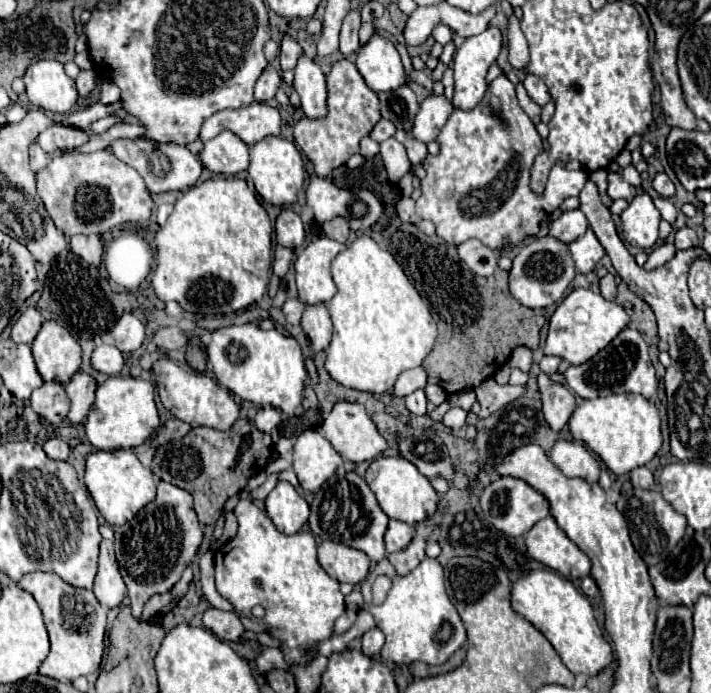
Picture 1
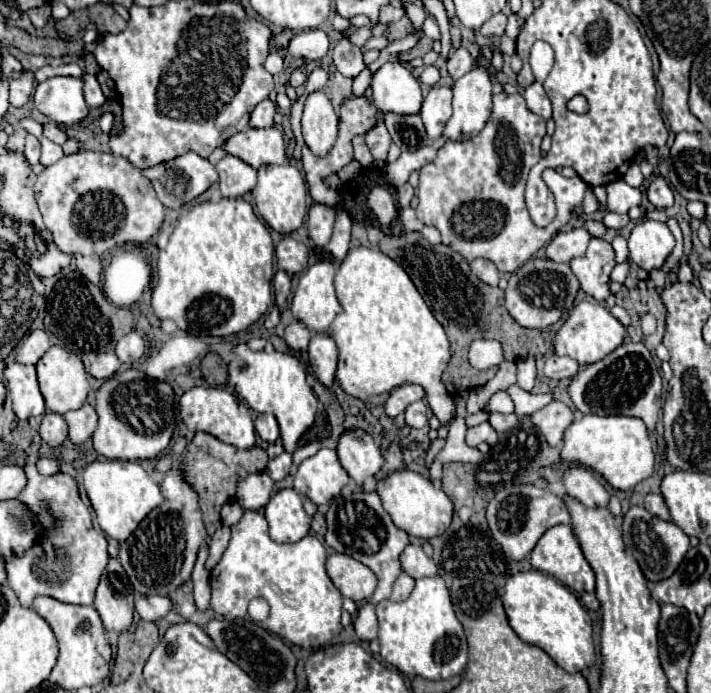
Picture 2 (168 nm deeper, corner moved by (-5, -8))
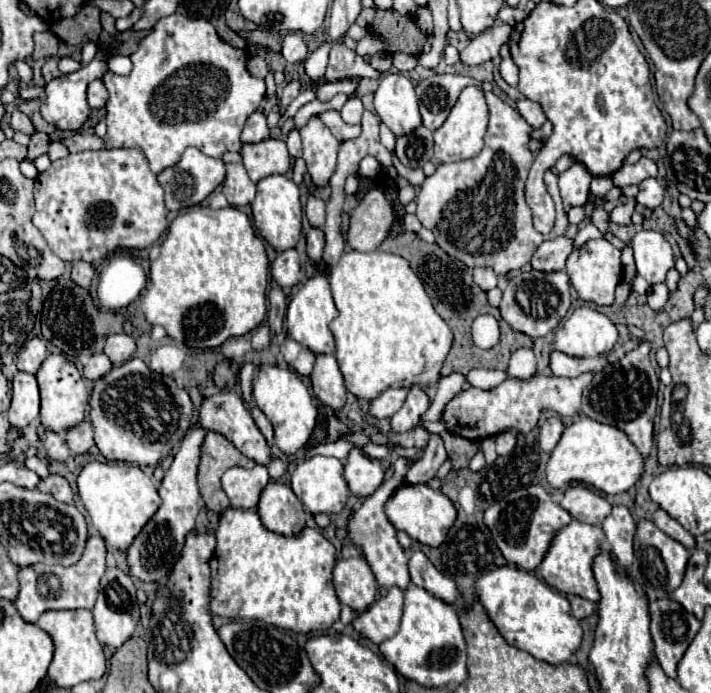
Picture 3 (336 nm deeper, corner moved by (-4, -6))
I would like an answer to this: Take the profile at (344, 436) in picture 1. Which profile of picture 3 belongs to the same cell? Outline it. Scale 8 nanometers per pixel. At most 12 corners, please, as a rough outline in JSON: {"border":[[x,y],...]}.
{"border":[[353,448],[345,480],[357,498],[371,496],[383,482],[383,466]]}

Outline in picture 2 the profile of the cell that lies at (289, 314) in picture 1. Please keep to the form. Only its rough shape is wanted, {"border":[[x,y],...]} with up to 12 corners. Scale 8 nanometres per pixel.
{"border":[[300,320],[284,330],[292,350],[306,350],[312,332]]}

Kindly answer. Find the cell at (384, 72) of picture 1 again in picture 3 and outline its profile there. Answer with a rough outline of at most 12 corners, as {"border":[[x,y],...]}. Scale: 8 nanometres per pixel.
{"border":[[405,74],[381,76],[375,112],[397,138],[421,126]]}

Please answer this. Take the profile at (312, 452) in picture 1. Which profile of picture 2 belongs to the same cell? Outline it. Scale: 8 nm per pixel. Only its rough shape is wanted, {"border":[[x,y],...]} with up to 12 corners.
{"border":[[320,448],[294,476],[294,490],[326,504],[350,476],[336,450]]}

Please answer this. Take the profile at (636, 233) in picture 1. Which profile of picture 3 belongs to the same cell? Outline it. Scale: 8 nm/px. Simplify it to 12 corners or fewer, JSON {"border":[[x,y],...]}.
{"border":[[641,230],[633,238],[637,274],[665,282],[673,250],[665,236]]}

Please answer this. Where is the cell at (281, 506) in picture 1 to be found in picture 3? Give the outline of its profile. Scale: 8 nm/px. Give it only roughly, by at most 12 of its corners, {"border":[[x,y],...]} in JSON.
{"border":[[269,482],[257,514],[275,534],[305,528],[305,510],[287,484]]}

